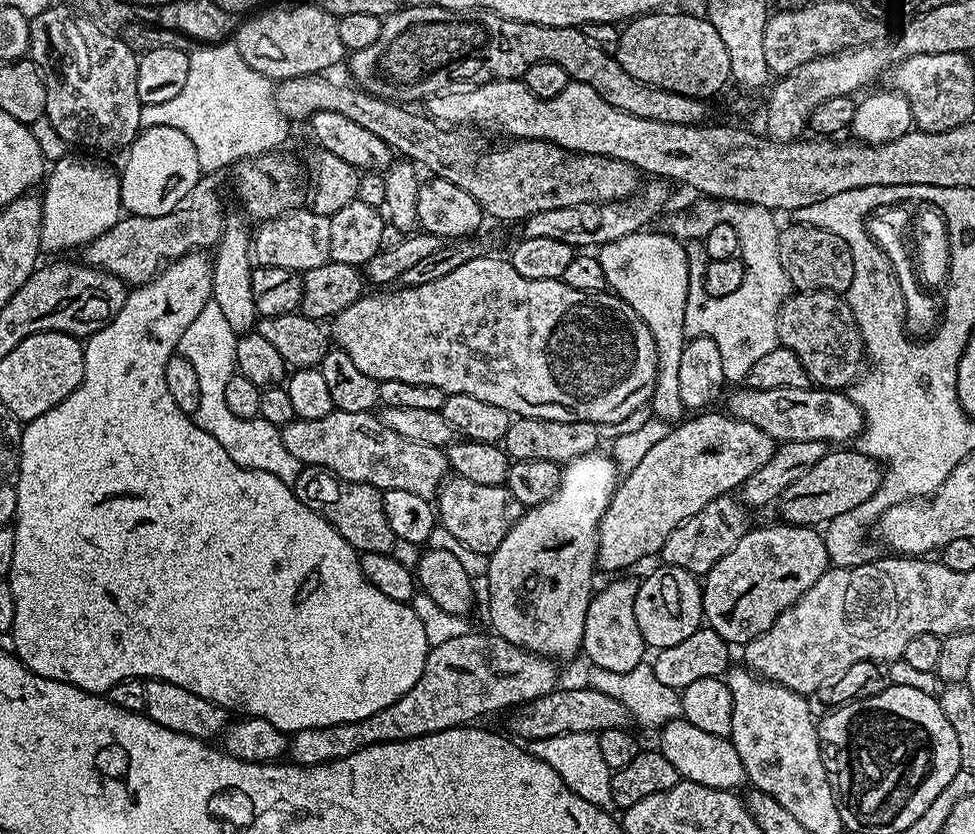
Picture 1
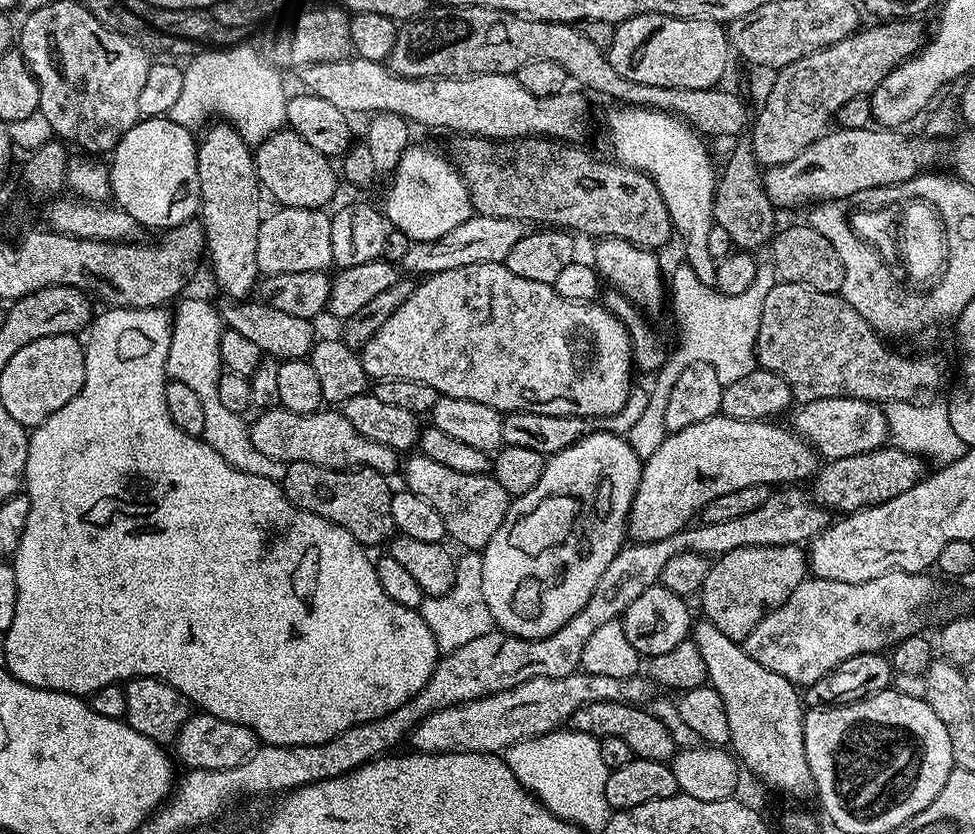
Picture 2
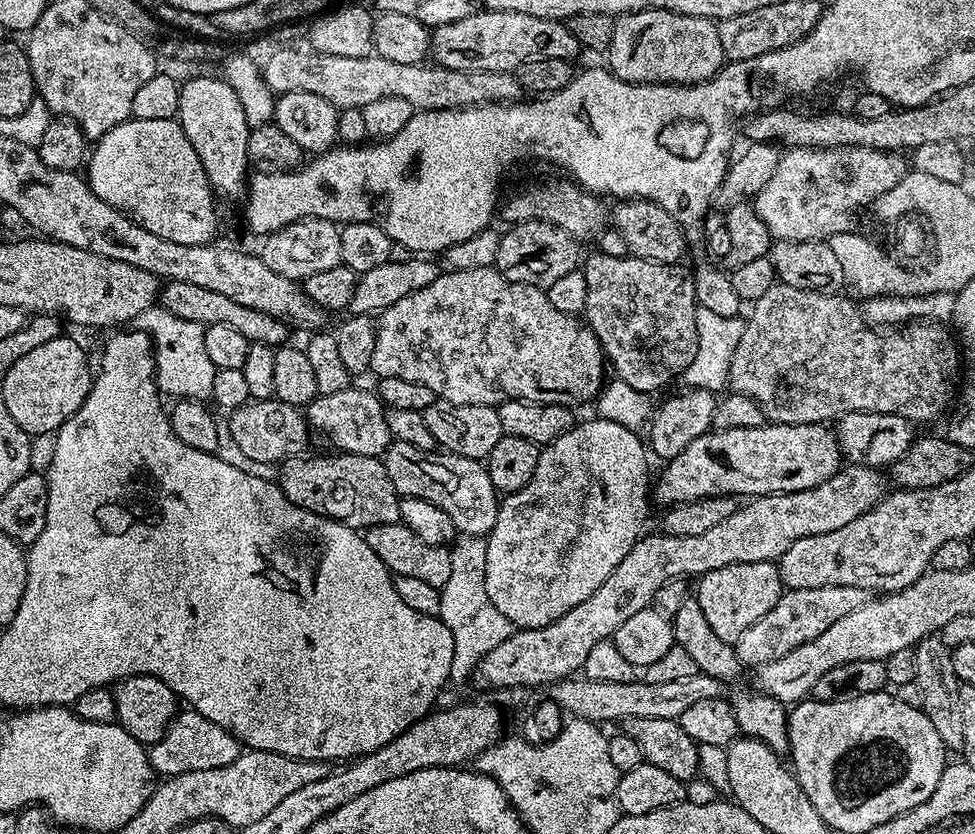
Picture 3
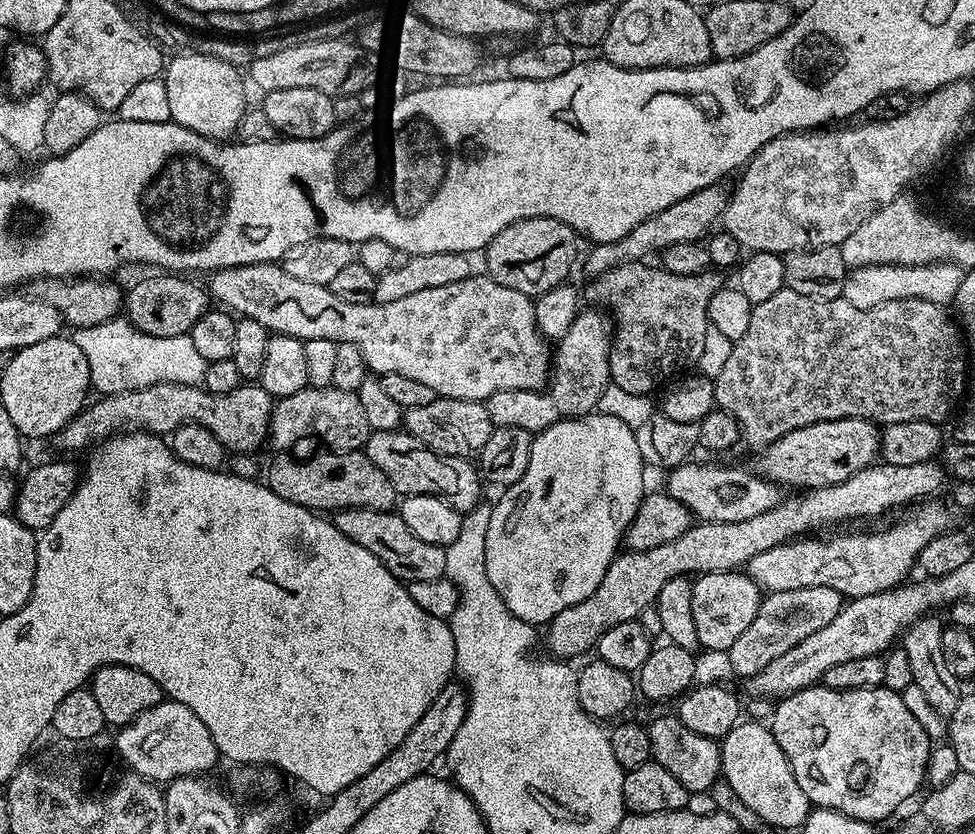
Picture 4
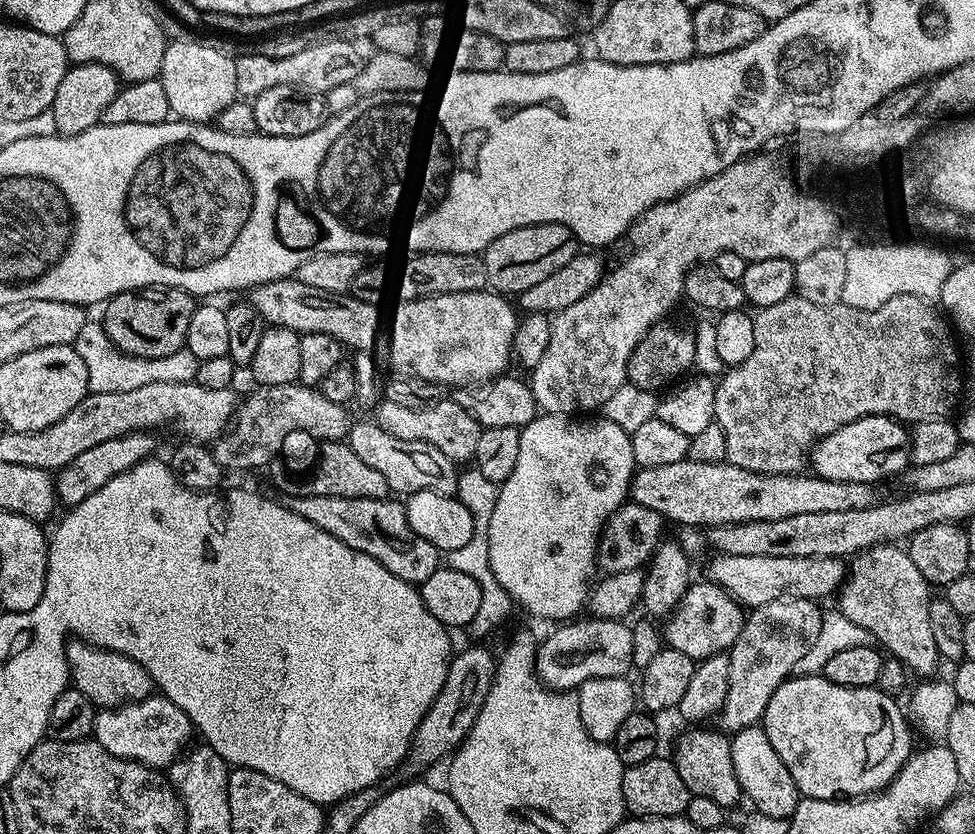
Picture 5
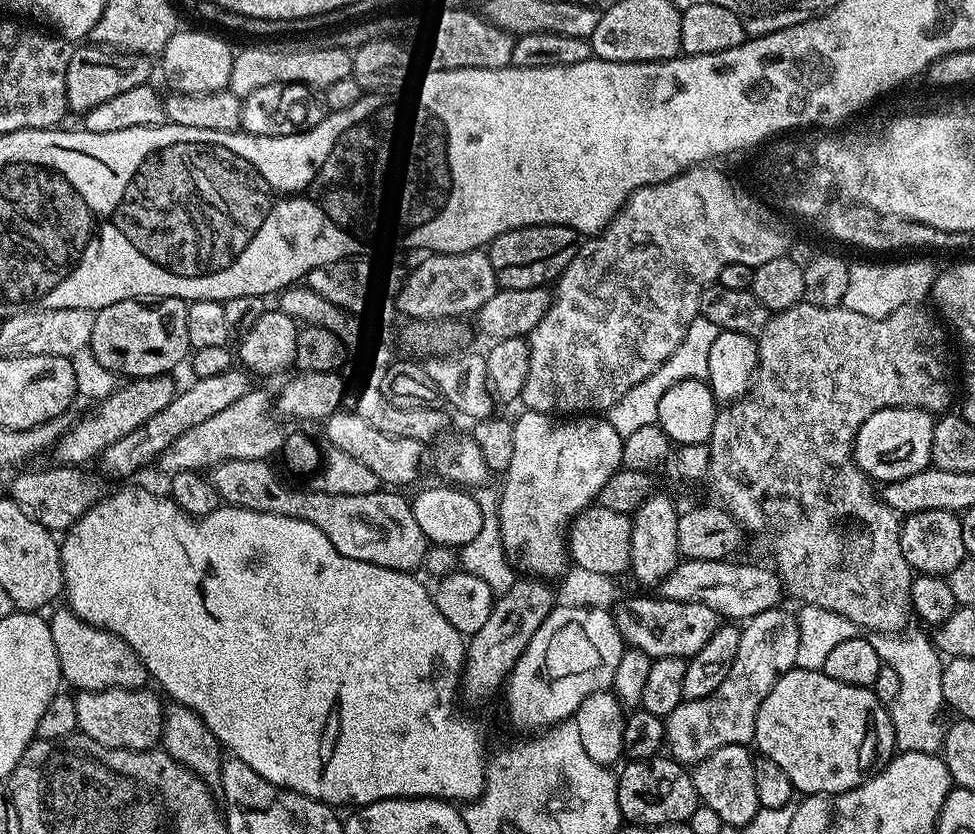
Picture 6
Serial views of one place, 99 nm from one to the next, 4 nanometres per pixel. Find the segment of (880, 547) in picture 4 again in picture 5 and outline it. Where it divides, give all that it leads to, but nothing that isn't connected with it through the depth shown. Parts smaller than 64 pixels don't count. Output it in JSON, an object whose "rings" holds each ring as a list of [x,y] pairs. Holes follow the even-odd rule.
{"rings":[[[713,555],[707,579],[726,590],[745,609],[751,610],[778,598],[806,598],[819,601],[837,591],[846,579],[846,564],[835,556],[770,558],[769,556]]]}

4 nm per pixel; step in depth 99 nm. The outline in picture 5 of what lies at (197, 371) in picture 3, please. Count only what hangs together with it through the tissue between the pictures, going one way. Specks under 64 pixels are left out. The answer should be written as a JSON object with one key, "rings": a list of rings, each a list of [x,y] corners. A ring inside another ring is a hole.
{"rings":[[[92,320],[85,321],[82,330],[79,331],[78,338],[75,339],[73,348],[76,349],[76,353],[86,366],[89,391],[96,393],[136,390],[141,386],[149,385],[150,382],[193,381],[199,364],[199,361],[186,348],[154,359],[126,355],[109,342],[103,325],[99,321],[92,322]]]}

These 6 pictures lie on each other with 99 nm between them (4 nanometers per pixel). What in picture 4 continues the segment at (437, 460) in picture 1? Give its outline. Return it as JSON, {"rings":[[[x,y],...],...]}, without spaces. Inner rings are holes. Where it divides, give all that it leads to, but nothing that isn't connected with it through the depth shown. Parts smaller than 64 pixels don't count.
{"rings":[[[256,382],[241,383],[230,394],[221,396],[212,396],[200,386],[158,384],[96,399],[64,427],[62,439],[66,447],[87,449],[125,430],[170,434],[179,424],[187,422],[206,426],[229,453],[252,454],[263,440],[265,443],[269,439],[274,403],[273,396]]]}

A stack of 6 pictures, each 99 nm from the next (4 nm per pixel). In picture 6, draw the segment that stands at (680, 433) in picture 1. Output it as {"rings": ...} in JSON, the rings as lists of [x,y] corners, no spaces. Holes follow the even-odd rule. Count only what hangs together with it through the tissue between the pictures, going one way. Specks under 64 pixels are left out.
{"rings":[[[921,408],[878,410],[878,414],[870,414],[870,418],[862,422],[852,446],[852,459],[876,482],[910,478],[910,474],[918,474],[932,464],[935,426],[933,413]]]}

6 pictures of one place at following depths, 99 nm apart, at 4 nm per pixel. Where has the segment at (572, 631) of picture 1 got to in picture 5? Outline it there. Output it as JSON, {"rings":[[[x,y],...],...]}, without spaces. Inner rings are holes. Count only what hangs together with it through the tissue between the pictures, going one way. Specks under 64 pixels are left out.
{"rings":[[[551,414],[537,415],[525,428],[520,429],[520,441],[518,442],[518,462],[514,466],[514,474],[506,478],[499,485],[496,501],[494,502],[494,514],[490,514],[488,523],[488,545],[490,546],[490,570],[494,570],[494,578],[510,594],[510,598],[517,605],[520,604],[532,616],[540,620],[556,620],[552,622],[567,622],[577,615],[579,608],[585,607],[590,595],[590,585],[593,583],[596,567],[596,543],[600,540],[600,531],[604,524],[625,503],[630,496],[630,485],[634,473],[637,471],[634,462],[634,450],[632,449],[632,437],[629,432],[615,425],[614,422],[605,418],[573,418],[571,416],[553,416]]]}

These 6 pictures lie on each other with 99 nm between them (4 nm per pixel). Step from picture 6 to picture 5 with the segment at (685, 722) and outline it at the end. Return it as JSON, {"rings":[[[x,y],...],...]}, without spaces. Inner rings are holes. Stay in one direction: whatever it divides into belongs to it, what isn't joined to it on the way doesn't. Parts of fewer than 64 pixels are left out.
{"rings":[[[778,598],[747,613],[742,630],[727,653],[730,658],[730,690],[726,690],[726,702],[718,713],[719,727],[725,733],[733,734],[763,721],[766,706],[770,706],[770,698],[774,698],[774,690],[778,690],[778,686],[793,675],[798,658],[814,646],[814,638],[818,638],[818,630],[822,630],[824,612],[820,606],[817,601],[806,598]]]}

